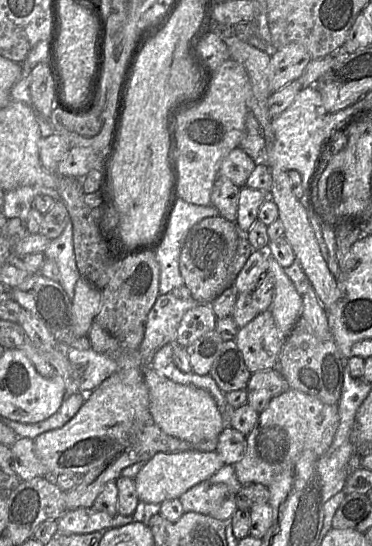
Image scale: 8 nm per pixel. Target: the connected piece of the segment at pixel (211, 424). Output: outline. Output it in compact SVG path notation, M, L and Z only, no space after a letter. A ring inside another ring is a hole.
M153 368L141 371L149 392L149 412L166 434L191 444L217 440L226 428L216 402L205 389L175 383Z

